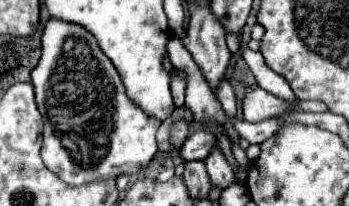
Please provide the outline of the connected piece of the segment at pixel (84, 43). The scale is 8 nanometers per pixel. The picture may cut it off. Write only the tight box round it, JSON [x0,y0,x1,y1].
[31,19,161,187]

